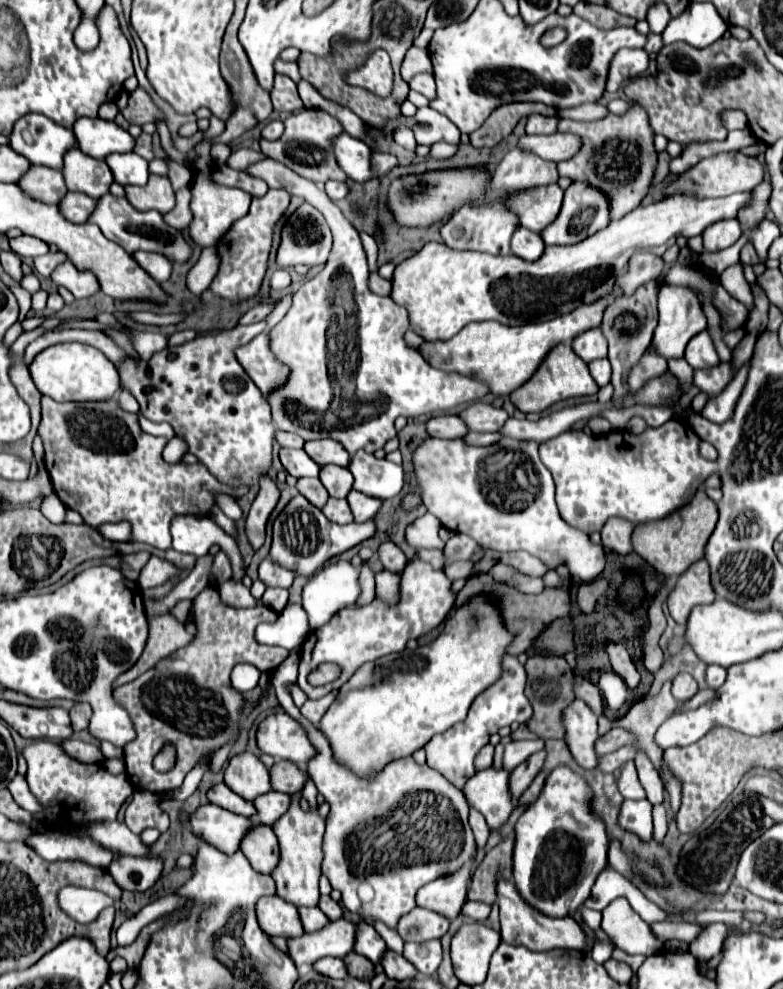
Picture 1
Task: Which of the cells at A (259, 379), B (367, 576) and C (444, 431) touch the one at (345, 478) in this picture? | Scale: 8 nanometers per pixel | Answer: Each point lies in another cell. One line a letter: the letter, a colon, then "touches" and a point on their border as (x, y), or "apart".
A: apart
B: apart
C: apart

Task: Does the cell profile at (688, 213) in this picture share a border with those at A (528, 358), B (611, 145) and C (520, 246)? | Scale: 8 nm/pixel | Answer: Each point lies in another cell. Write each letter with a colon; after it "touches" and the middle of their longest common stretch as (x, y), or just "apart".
A: touches (526, 323)
B: touches (625, 214)
C: touches (526, 259)

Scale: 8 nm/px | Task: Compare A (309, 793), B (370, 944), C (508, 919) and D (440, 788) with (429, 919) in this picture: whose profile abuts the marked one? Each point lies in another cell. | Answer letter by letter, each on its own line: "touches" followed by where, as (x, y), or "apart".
A: apart
B: apart
C: apart
D: touches (404, 915)

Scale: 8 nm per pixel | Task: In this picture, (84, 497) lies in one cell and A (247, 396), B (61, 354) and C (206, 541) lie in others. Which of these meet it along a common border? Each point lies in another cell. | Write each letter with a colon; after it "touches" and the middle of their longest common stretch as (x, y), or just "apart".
A: touches (220, 479)
B: touches (76, 401)
C: touches (199, 516)

